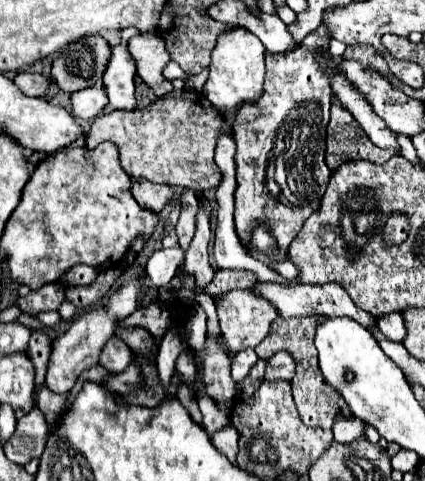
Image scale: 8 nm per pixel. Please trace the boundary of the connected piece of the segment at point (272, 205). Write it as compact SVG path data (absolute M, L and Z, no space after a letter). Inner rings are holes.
M318 26L296 50L286 54L266 52L264 92L256 102L242 104L234 120L238 180L238 188L234 192L234 228L242 246L266 266L286 258L286 250L294 240L294 234L298 234L302 222L318 210L330 180L324 150L332 88L324 74L326 66L316 60L318 52L328 52L330 40L332 36L328 26ZM264 222L276 238L276 256L266 256L264 252L250 248L252 232Z

